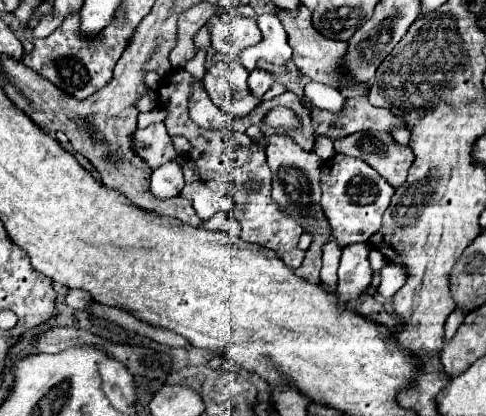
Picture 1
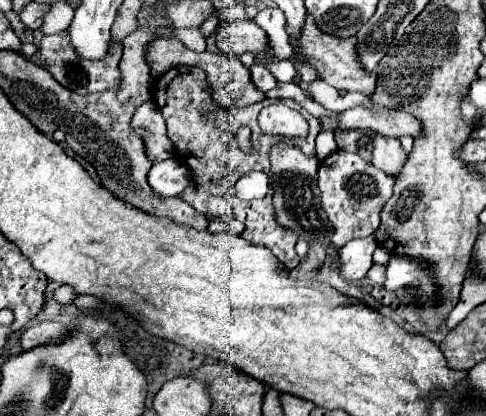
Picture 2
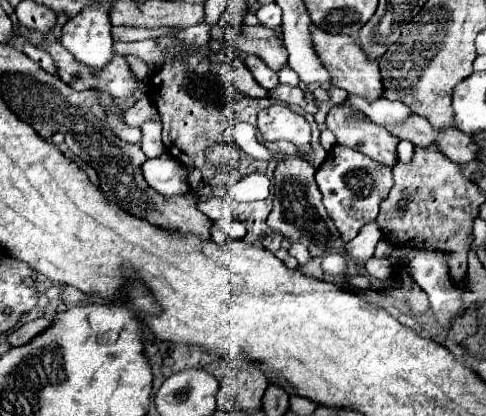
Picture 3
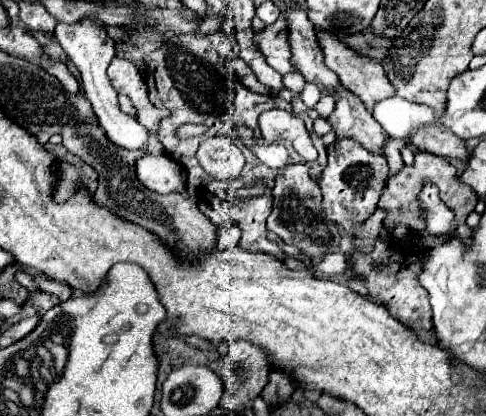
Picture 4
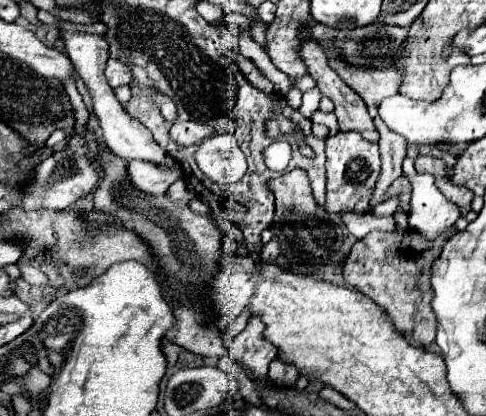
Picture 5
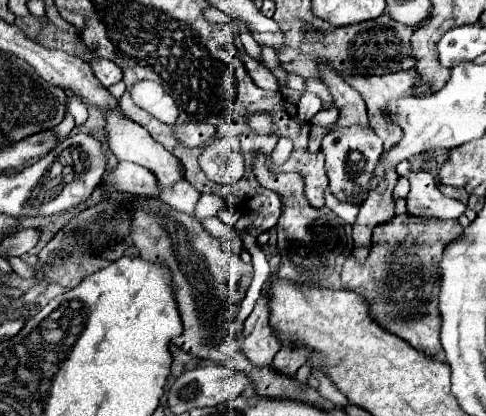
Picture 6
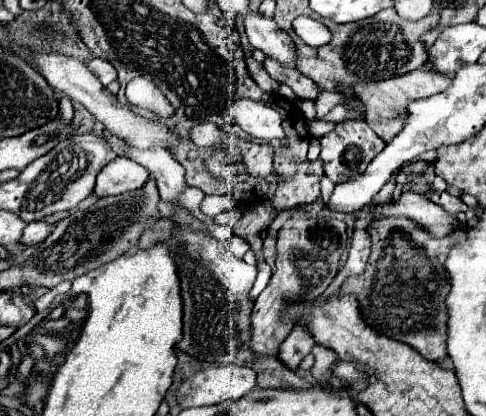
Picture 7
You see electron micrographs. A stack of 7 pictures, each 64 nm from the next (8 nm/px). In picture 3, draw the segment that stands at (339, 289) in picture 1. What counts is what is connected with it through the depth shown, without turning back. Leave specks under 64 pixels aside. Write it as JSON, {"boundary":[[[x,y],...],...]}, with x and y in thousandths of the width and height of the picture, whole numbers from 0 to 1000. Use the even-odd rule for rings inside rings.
{"boundary":[[[765,534],[765,538],[757,538],[757,548],[749,548],[749,558],[741,558],[728,577],[720,577],[712,587],[712,611],[720,620],[728,620],[728,635],[737,644],[749,644],[749,635],[765,620],[770,596],[782,572],[786,572],[786,558],[782,558],[778,538]]]}

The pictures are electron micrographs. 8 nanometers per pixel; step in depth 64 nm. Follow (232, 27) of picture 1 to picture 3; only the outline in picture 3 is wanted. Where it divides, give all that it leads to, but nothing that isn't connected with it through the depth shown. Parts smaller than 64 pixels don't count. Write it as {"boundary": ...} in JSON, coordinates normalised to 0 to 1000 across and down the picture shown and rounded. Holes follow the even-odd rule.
{"boundary":[[[494,58],[486,87],[477,87],[477,106],[490,125],[531,135],[560,168],[576,168],[593,139],[588,115],[580,106],[580,87],[543,63]]]}

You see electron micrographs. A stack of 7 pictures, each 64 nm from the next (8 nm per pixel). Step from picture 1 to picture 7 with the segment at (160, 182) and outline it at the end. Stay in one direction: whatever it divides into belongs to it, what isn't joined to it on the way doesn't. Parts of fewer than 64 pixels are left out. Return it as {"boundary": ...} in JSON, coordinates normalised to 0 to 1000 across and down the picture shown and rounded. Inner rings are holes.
{"boundary":[[[243,375],[230,385],[202,423],[193,466],[202,471],[230,471],[251,466],[259,457],[288,457],[305,438],[309,418],[296,399],[263,385],[259,375]]]}

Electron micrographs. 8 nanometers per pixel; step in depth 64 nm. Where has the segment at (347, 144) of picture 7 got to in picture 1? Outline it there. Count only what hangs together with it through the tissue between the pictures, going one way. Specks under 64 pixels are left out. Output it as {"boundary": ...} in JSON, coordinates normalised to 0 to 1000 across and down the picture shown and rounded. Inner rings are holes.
{"boundary":[[[683,375],[663,399],[663,505],[683,538],[700,591],[757,582],[757,572],[782,553],[782,529],[807,466],[811,457],[802,442],[741,380]]]}

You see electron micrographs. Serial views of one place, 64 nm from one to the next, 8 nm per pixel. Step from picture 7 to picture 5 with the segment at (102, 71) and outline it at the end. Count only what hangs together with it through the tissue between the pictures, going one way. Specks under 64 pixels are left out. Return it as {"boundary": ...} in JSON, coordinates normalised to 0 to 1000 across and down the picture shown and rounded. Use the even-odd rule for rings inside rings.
{"boundary":[[[222,144],[222,197],[230,212],[243,207],[267,207],[272,202],[272,168],[267,159],[243,149],[243,144]]]}

